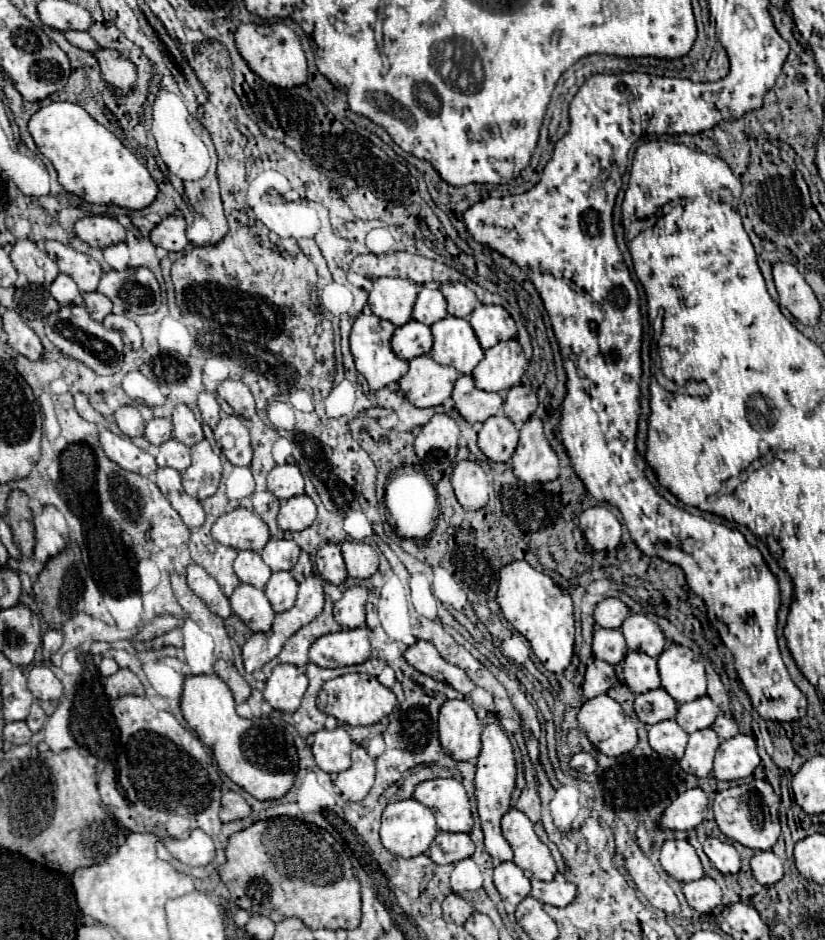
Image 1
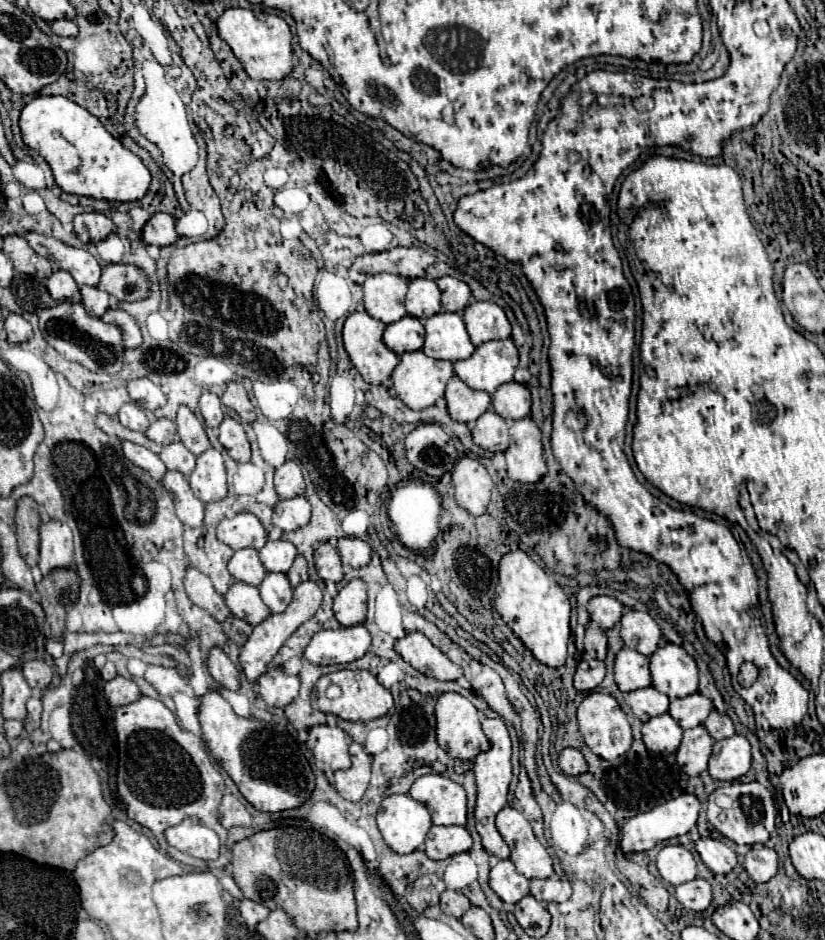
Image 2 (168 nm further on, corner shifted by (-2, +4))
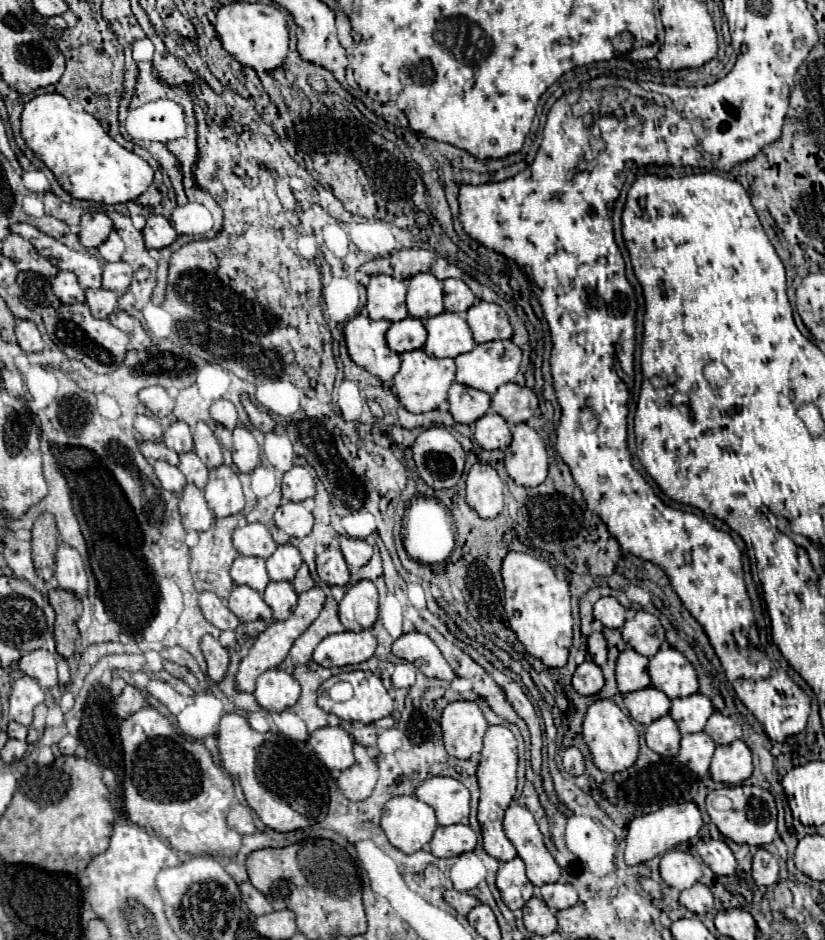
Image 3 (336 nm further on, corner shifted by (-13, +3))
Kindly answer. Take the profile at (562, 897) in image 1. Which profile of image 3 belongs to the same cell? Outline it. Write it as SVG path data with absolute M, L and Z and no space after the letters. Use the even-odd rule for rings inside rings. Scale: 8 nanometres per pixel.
M562 882L544 884L540 888L540 894L542 900L548 904L548 908L552 910L566 910L578 902L578 892L572 884L562 884Z

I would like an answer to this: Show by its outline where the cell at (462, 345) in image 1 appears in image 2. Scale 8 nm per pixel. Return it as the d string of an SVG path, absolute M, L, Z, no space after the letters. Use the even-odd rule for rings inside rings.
M441 311L425 321L423 353L433 359L461 361L469 359L475 345L469 339L465 321L459 313Z

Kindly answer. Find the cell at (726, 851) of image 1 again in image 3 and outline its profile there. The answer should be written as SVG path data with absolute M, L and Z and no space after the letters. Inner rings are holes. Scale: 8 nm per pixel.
M710 836L700 838L696 844L696 852L704 860L704 864L718 876L732 876L736 872L736 858L726 842L712 840Z

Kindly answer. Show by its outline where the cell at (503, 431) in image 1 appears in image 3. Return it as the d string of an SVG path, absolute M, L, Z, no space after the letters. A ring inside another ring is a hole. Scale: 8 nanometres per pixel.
M488 412L474 422L474 438L476 444L484 450L504 450L510 446L512 434L510 426L500 414Z

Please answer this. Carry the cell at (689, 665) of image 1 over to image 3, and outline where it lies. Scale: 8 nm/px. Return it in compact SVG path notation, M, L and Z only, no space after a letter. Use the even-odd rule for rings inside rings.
M670 646L660 648L650 662L648 674L652 688L664 692L670 700L684 698L698 692L698 678L686 656Z

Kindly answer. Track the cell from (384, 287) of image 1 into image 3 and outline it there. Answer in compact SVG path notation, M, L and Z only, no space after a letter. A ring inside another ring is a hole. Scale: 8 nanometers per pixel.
M370 276L368 290L368 302L366 310L372 320L388 320L398 322L408 316L406 310L406 284L402 280L396 280L392 276Z

